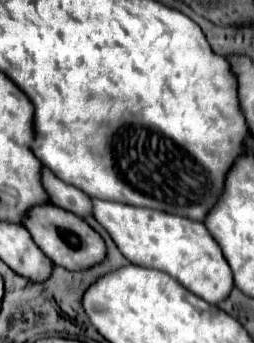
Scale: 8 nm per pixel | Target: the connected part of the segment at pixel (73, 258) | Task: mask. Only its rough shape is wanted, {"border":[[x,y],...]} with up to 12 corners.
{"border":[[30,208],[22,226],[64,268],[102,262],[106,246],[80,216]]}

